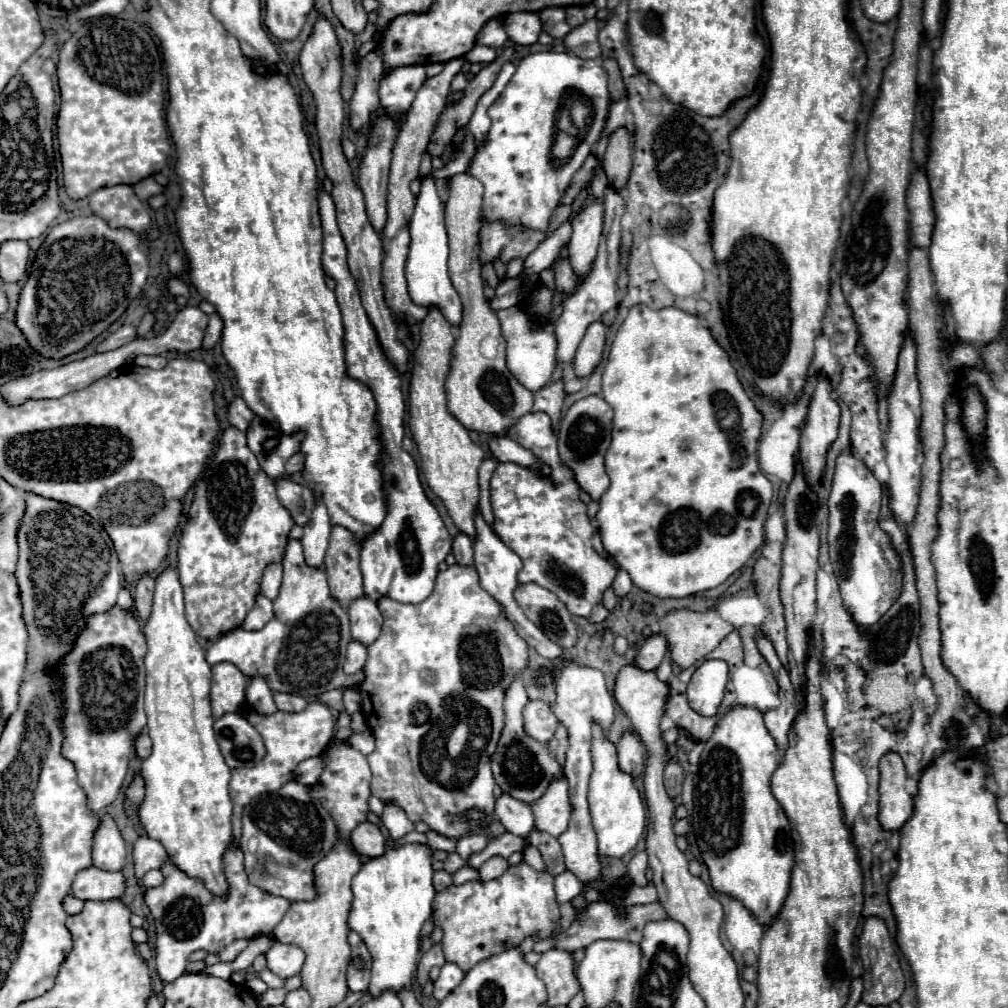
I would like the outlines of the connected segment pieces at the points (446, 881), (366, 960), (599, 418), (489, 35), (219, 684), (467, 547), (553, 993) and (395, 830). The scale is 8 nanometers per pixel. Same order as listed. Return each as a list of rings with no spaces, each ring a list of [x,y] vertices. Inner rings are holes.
[[[435,871],[435,875],[433,875],[433,887],[435,887],[435,891],[443,891],[449,885],[451,885],[451,875],[447,871]]]
[[[349,933],[351,961],[347,969],[347,987],[349,991],[367,991],[371,977],[371,955],[357,933]]]
[[[591,395],[571,405],[561,423],[561,433],[559,433],[561,459],[567,467],[573,469],[577,483],[581,485],[583,491],[591,495],[593,501],[599,501],[599,497],[609,487],[609,475],[603,463],[605,463],[605,451],[611,441],[611,419],[613,419],[613,409],[609,407],[609,403],[599,395]]]
[[[501,19],[489,21],[489,23],[481,29],[481,33],[479,33],[479,37],[477,37],[477,43],[479,43],[479,45],[487,45],[487,47],[497,49],[497,51],[505,45],[505,41],[507,41],[507,33],[505,33],[505,27],[503,27]]]
[[[217,663],[211,667],[213,679],[211,679],[211,709],[213,717],[219,719],[225,713],[239,711],[245,703],[245,675],[233,665],[233,663]]]
[[[463,531],[453,537],[453,555],[459,565],[473,565],[473,541]]]
[[[551,949],[541,955],[535,965],[537,977],[547,987],[547,1005],[567,1005],[579,991],[579,981],[573,975],[573,959],[569,951]]]
[[[393,801],[385,803],[381,821],[383,821],[383,825],[387,827],[387,831],[389,831],[389,835],[391,835],[393,839],[399,839],[399,837],[403,837],[405,833],[413,831],[413,823],[407,819],[405,811],[401,811],[401,807],[397,807]]]

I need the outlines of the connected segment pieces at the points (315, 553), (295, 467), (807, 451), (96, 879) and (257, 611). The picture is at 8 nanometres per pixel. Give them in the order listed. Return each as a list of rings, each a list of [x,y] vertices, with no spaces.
[[[315,499],[311,519],[305,525],[305,535],[301,537],[307,565],[321,567],[325,551],[329,547],[329,533],[331,533],[331,523],[329,523],[327,507],[325,503],[321,503],[321,499]]]
[[[297,451],[295,455],[289,457],[289,461],[285,465],[285,471],[287,471],[287,475],[293,475],[293,473],[301,471],[303,465],[305,465],[305,455],[301,455],[301,451]]]
[[[817,373],[813,395],[811,395],[811,401],[809,401],[807,421],[805,421],[805,427],[801,429],[801,451],[799,451],[803,473],[805,473],[805,479],[807,479],[809,485],[817,485],[819,479],[821,479],[821,475],[823,475],[825,455],[827,455],[829,445],[837,439],[837,427],[839,427],[839,405],[831,397],[829,379],[825,375]]]
[[[87,867],[79,871],[73,881],[73,895],[79,899],[111,899],[121,897],[125,891],[125,877],[119,871],[101,871]]]
[[[259,595],[255,607],[249,611],[249,615],[245,617],[245,621],[243,621],[241,627],[243,627],[245,631],[259,631],[261,627],[265,627],[265,623],[267,623],[271,617],[273,617],[273,603],[271,603],[267,597]]]

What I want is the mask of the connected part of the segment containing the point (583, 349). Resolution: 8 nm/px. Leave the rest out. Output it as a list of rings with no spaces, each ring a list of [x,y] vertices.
[[[603,321],[591,323],[577,353],[575,353],[575,373],[579,377],[593,373],[593,369],[599,365],[605,349],[605,325]]]

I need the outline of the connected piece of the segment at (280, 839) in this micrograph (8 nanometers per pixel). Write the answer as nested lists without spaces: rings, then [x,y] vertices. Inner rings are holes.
[[[297,781],[285,783],[279,791],[259,795],[243,811],[241,849],[245,851],[245,871],[249,881],[267,893],[289,901],[311,901],[317,897],[313,867],[333,851],[337,843],[337,825],[321,799],[311,797],[315,785]],[[257,837],[255,851],[247,851],[247,841]]]

